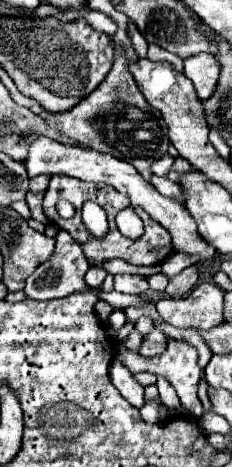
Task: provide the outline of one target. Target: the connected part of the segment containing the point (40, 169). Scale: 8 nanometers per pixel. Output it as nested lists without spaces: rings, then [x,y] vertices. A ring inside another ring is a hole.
[[[39,136],[35,142],[31,142],[27,158],[23,160],[29,178],[35,178],[39,174],[45,176],[55,176],[55,174],[65,174],[65,176],[73,176],[85,182],[103,182],[113,186],[117,192],[125,194],[131,200],[131,206],[141,206],[155,222],[159,222],[173,240],[173,248],[175,252],[185,252],[185,254],[195,254],[201,256],[199,266],[201,268],[209,268],[213,264],[215,258],[215,250],[211,246],[205,246],[205,242],[201,242],[201,236],[197,234],[197,226],[193,226],[193,218],[189,218],[189,212],[185,210],[185,206],[181,206],[179,202],[161,196],[149,182],[143,180],[143,176],[129,166],[129,162],[123,162],[111,154],[103,154],[99,150],[85,150],[79,146],[67,146],[67,144],[59,144],[53,142],[51,138]]]

